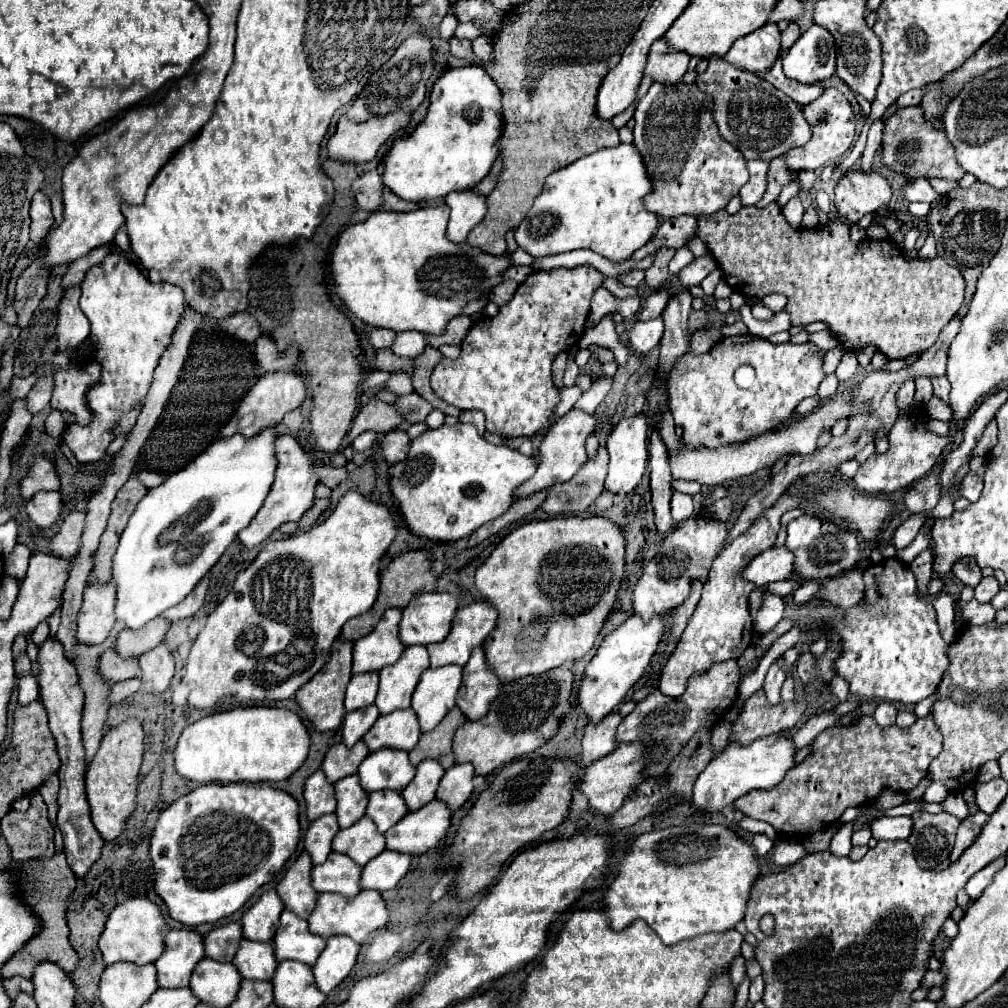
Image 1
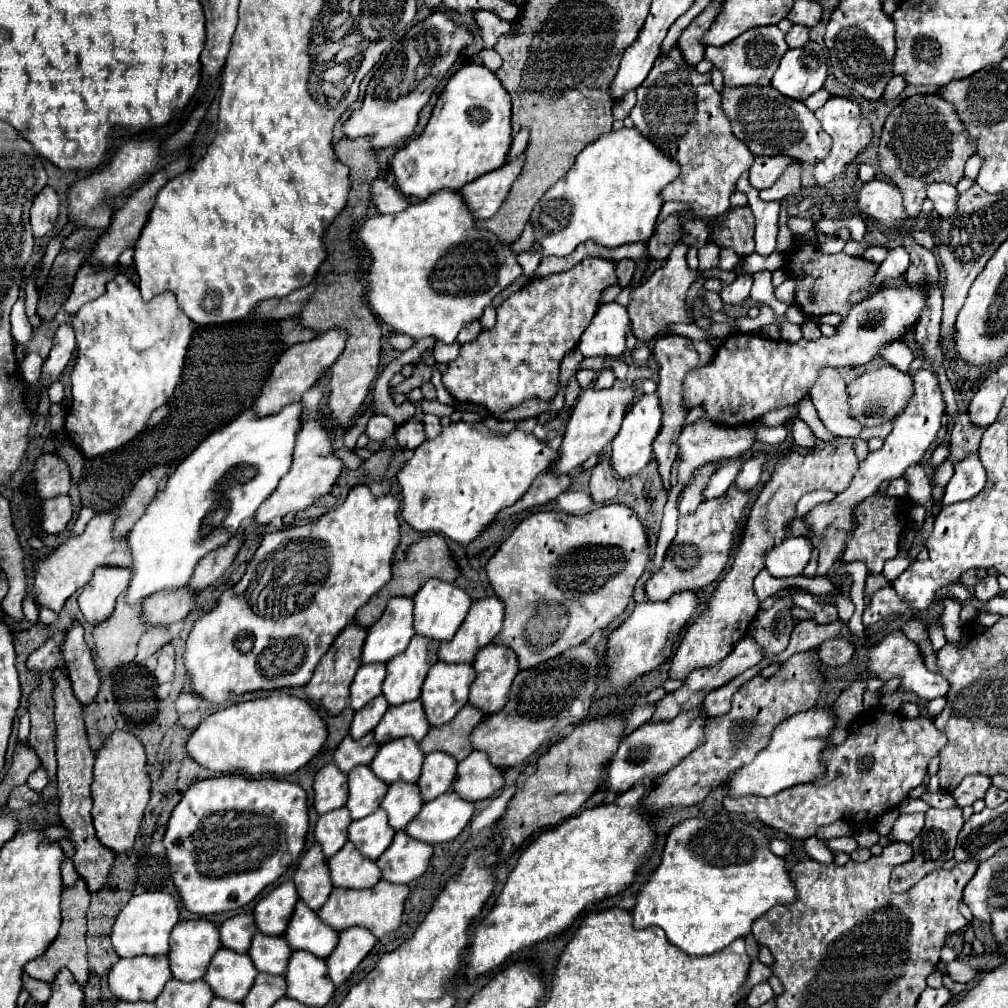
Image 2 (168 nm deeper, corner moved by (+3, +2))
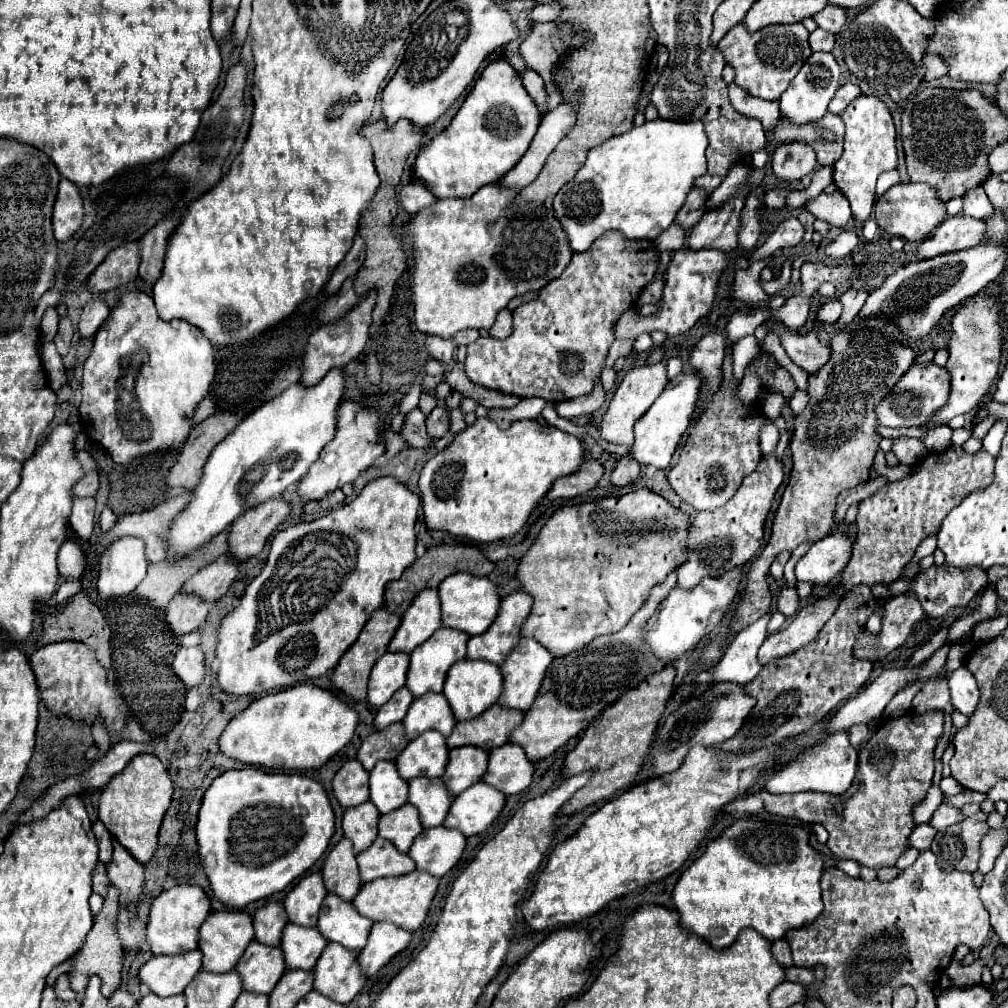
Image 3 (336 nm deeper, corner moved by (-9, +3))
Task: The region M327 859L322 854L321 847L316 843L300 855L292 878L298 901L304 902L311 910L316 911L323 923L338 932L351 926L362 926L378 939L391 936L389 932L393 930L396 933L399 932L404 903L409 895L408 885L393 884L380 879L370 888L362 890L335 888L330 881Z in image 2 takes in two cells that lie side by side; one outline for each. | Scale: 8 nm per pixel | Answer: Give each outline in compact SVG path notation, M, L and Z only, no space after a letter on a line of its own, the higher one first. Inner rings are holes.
M314 843L309 850L300 855L299 861L295 864L297 869L292 881L297 890L298 901L304 902L314 911L325 904L333 890L326 865L327 859L322 854L321 847Z
M381 879L370 888L362 890L335 888L316 914L319 919L333 930L341 932L351 926L362 926L376 938L389 937L389 932L399 932L402 924L404 903L409 895L408 885L384 882Z

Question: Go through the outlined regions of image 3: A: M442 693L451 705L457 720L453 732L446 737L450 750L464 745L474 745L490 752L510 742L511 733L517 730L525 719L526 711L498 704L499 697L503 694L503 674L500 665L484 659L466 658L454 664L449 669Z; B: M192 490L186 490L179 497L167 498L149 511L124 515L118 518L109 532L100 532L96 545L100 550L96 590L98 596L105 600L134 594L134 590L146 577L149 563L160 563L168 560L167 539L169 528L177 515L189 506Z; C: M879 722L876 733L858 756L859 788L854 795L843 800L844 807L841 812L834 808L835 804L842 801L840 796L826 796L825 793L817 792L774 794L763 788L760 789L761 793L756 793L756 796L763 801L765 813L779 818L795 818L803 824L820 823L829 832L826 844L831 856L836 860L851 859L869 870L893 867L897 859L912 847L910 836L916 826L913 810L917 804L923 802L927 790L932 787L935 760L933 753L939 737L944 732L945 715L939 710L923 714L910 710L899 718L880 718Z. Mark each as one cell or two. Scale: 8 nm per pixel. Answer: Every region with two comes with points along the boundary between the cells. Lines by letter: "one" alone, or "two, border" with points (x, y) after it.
A: two, border (497, 704), (494, 703), (480, 715), (457, 722)
B: two, border (100, 551), (121, 535), (134, 535), (138, 536), (144, 543), (145, 556), (149, 562)
C: one

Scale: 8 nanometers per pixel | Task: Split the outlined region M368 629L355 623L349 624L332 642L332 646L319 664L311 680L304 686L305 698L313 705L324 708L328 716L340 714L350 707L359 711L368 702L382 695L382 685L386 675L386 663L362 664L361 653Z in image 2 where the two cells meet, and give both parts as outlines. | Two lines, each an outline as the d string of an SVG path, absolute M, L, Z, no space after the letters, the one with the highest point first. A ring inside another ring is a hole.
M355 623L349 624L332 642L332 646L319 664L311 680L304 686L305 698L313 705L324 708L328 716L340 714L343 709L349 706L349 695L351 683L353 683L355 673L361 667L361 653L368 629L358 626Z
M386 663L362 664L350 687L349 707L359 711L368 702L382 695Z

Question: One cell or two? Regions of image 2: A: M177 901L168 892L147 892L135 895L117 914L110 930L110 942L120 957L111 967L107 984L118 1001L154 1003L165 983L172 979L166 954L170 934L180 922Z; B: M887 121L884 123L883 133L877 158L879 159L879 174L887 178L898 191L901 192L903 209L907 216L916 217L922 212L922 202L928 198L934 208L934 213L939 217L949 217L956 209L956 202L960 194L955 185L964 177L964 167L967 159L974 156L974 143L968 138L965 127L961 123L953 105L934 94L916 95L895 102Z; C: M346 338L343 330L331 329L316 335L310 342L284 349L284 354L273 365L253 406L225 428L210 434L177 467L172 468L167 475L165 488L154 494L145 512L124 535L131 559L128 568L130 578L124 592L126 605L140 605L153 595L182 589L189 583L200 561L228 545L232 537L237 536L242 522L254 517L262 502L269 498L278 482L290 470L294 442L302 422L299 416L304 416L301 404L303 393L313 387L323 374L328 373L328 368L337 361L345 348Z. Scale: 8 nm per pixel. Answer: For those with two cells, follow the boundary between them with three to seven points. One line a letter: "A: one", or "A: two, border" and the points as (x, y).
A: two, border (165, 955), (142, 954), (120, 958)
B: two, border (954, 186), (945, 181), (931, 181), (924, 187), (926, 197)
C: two, border (300, 401), (288, 403), (279, 411), (264, 416), (259, 416), (253, 410), (250, 410)

